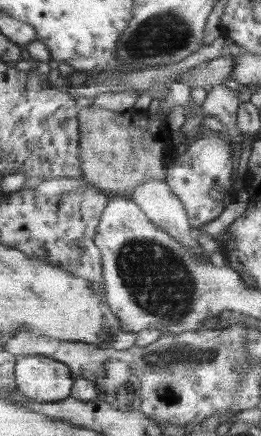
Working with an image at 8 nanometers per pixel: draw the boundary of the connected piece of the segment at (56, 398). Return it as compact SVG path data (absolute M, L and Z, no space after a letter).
M29 355L16 365L19 392L39 402L59 402L71 397L75 382L67 364L42 355Z

